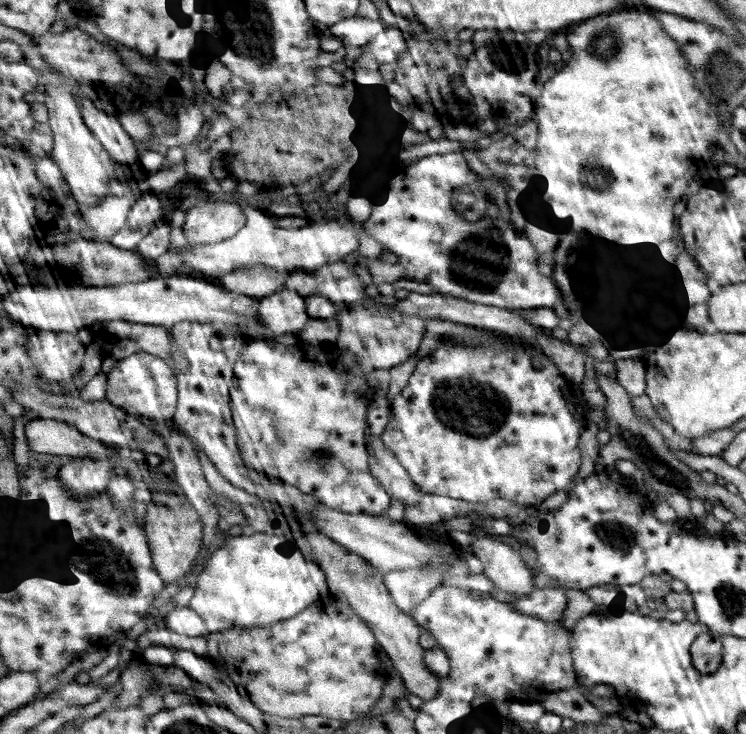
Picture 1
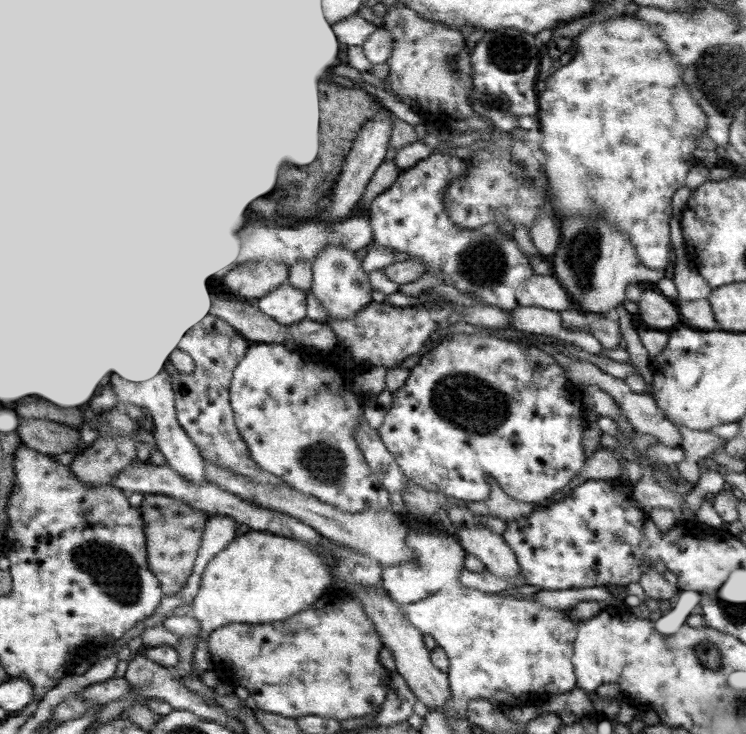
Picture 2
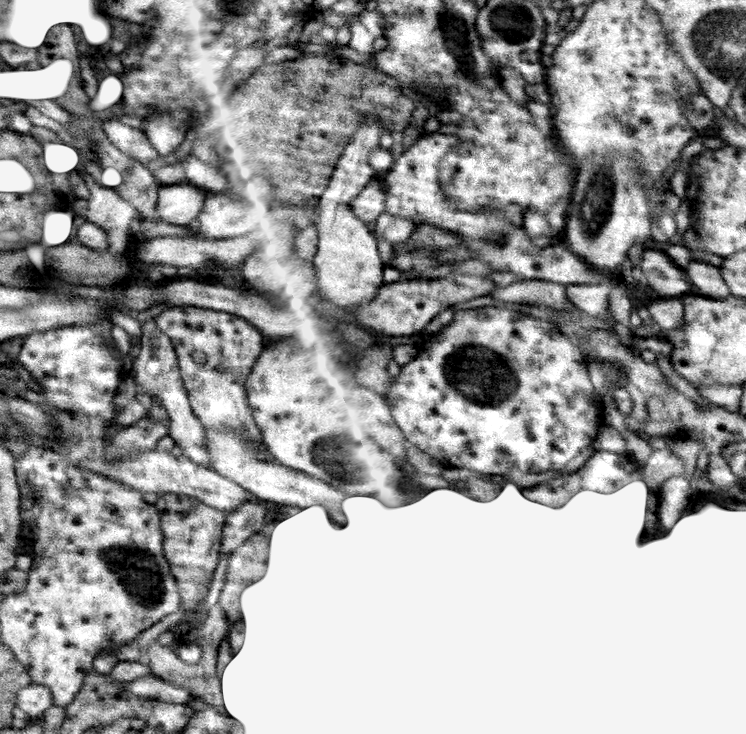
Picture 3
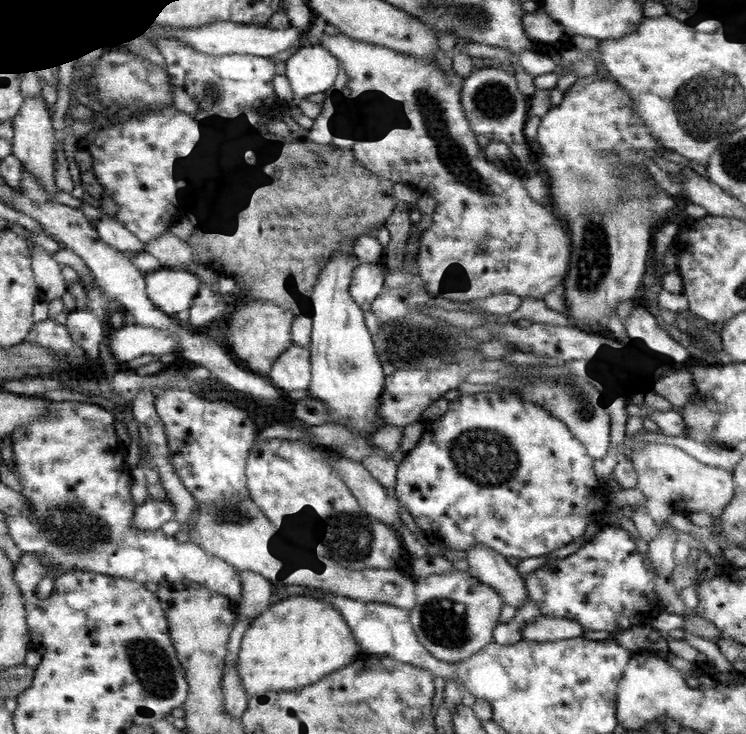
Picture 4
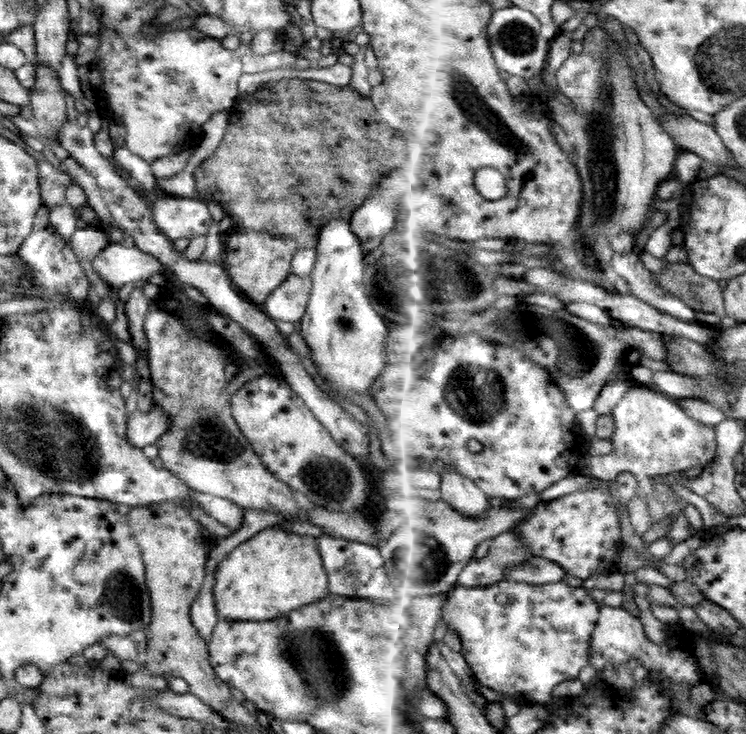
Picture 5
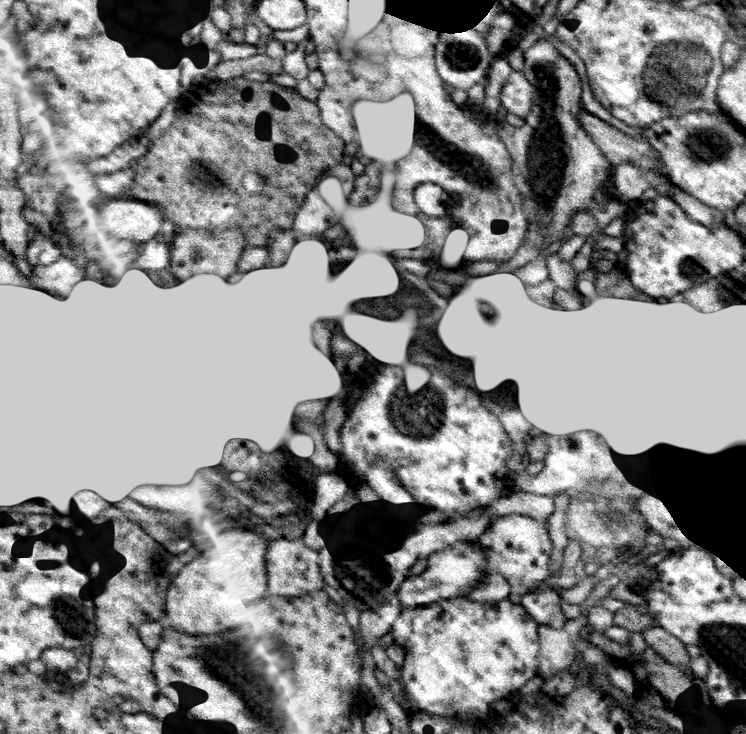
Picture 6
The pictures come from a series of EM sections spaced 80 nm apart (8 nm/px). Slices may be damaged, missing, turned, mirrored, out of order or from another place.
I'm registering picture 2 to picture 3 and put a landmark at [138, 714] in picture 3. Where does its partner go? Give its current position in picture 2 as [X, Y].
[114, 716]

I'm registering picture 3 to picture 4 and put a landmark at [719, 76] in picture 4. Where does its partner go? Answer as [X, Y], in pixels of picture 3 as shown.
[741, 11]

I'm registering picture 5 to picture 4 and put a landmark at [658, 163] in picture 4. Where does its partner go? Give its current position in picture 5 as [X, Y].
[672, 117]

